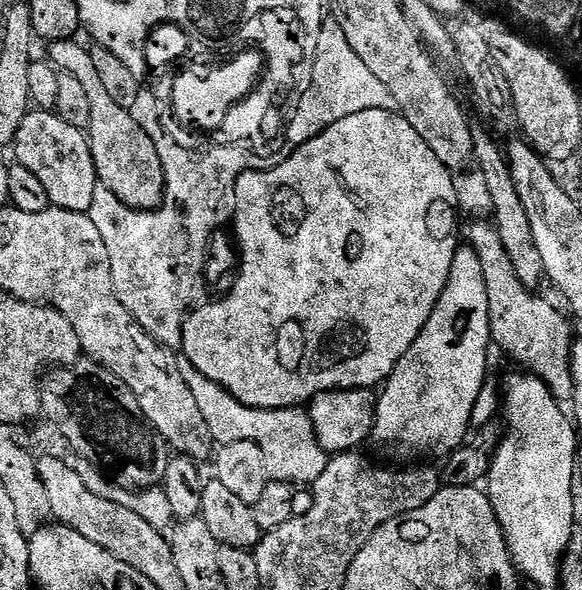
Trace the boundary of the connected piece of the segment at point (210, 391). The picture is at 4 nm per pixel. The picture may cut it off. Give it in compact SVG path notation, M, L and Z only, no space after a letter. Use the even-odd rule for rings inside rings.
M201 378L199 384L199 412L203 412L203 420L207 420L209 435L214 443L224 444L247 440L254 442L263 452L263 460L267 464L267 472L274 482L292 482L294 484L311 484L323 476L323 468L327 468L330 455L319 444L308 413L296 406L288 406L282 410L256 410L244 406L231 392L227 392L219 384Z

